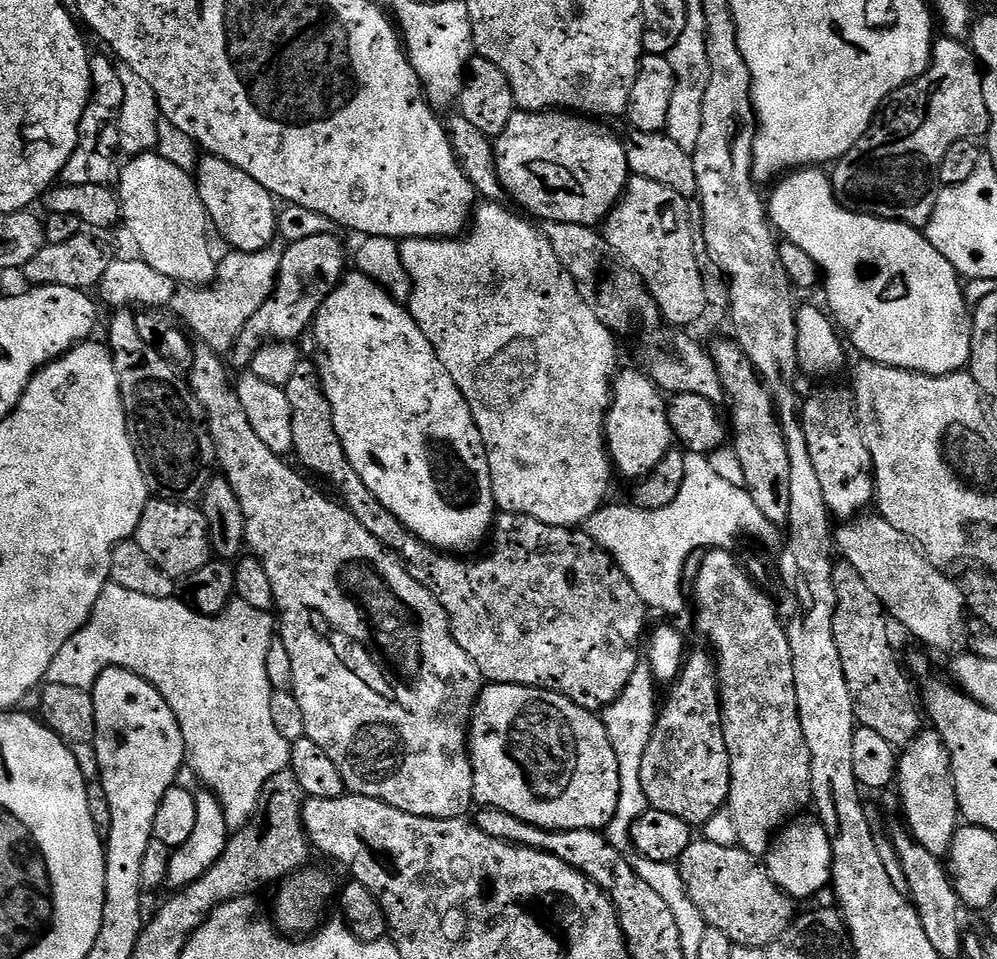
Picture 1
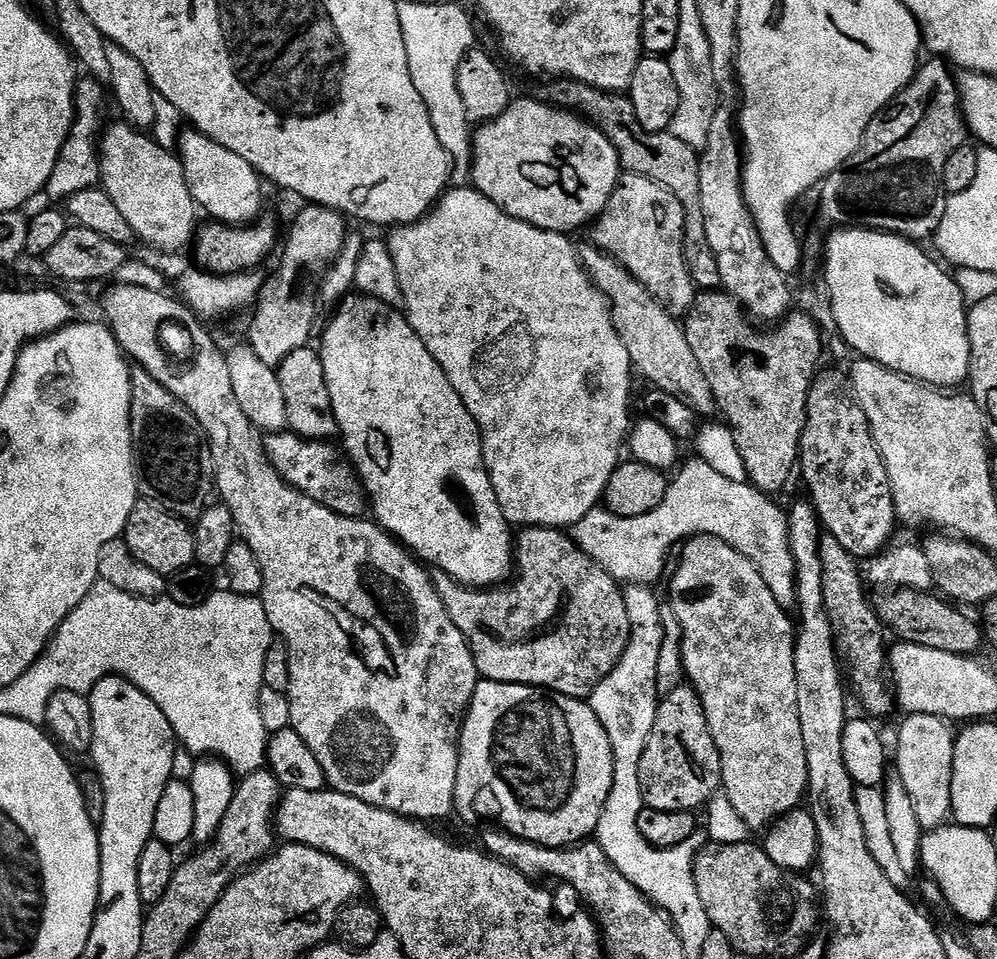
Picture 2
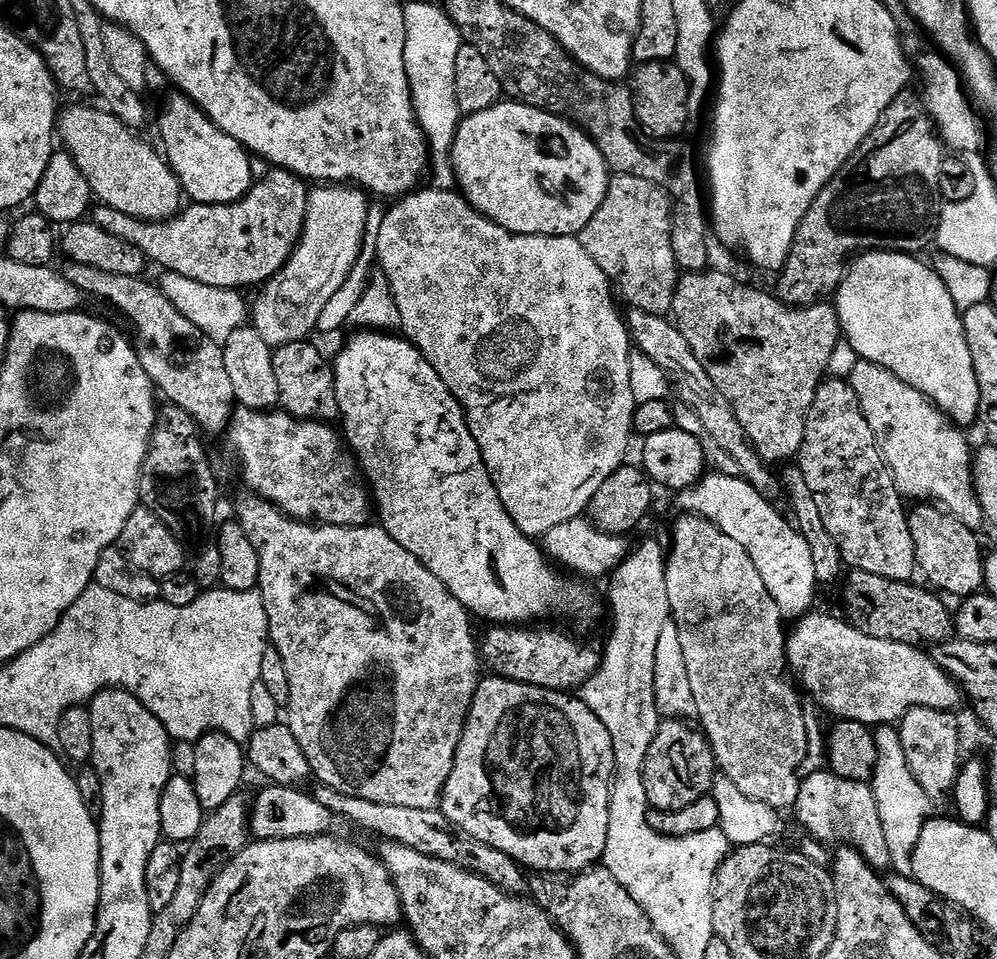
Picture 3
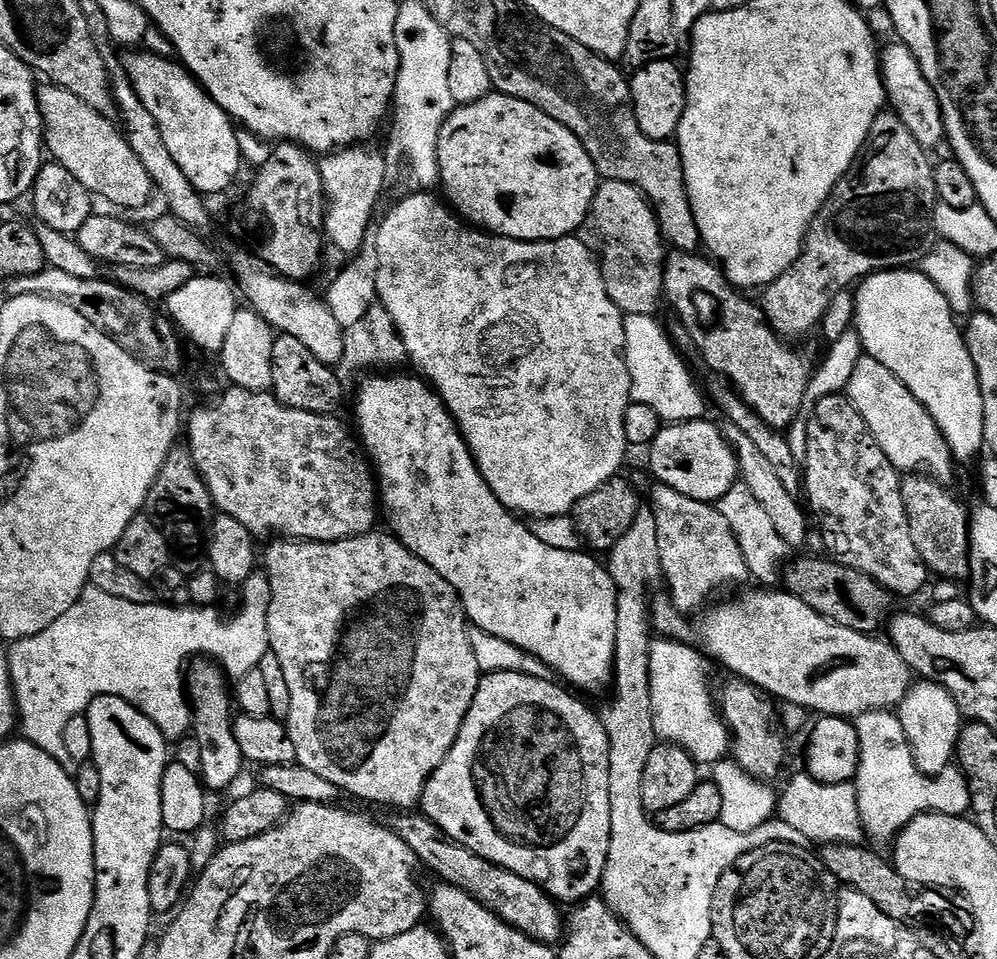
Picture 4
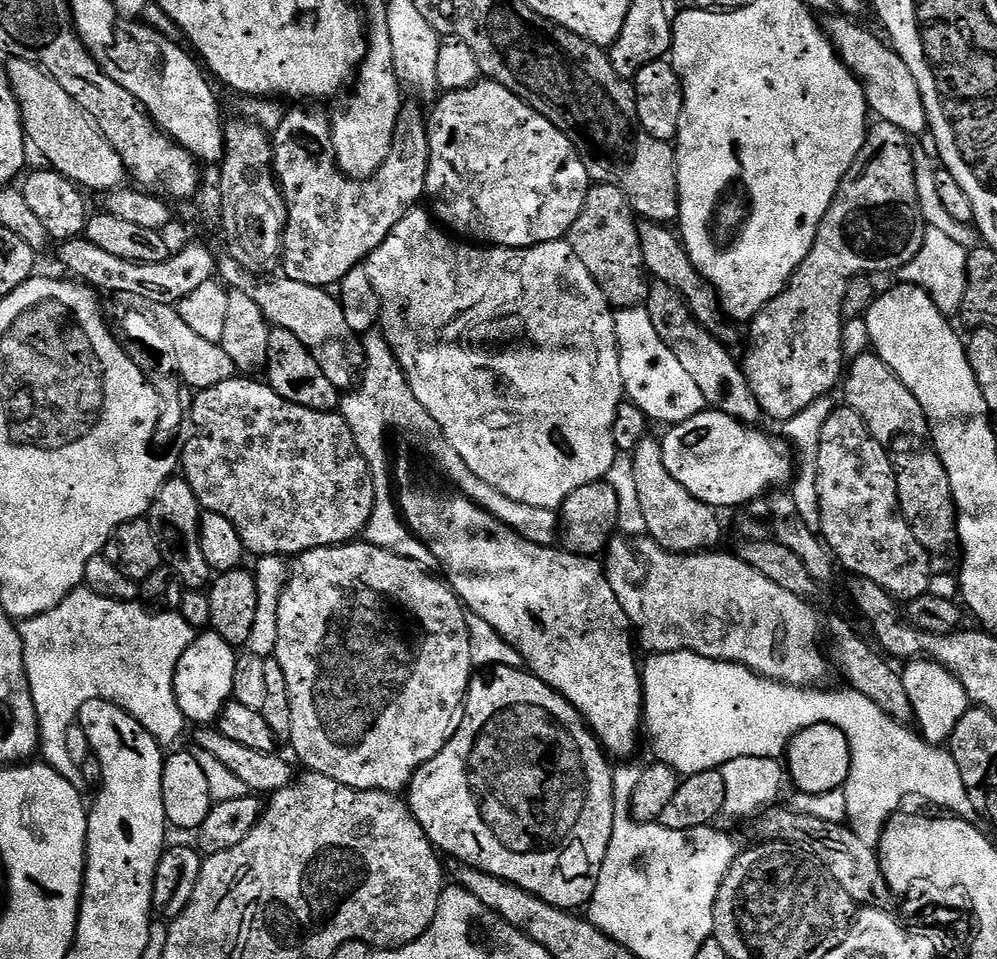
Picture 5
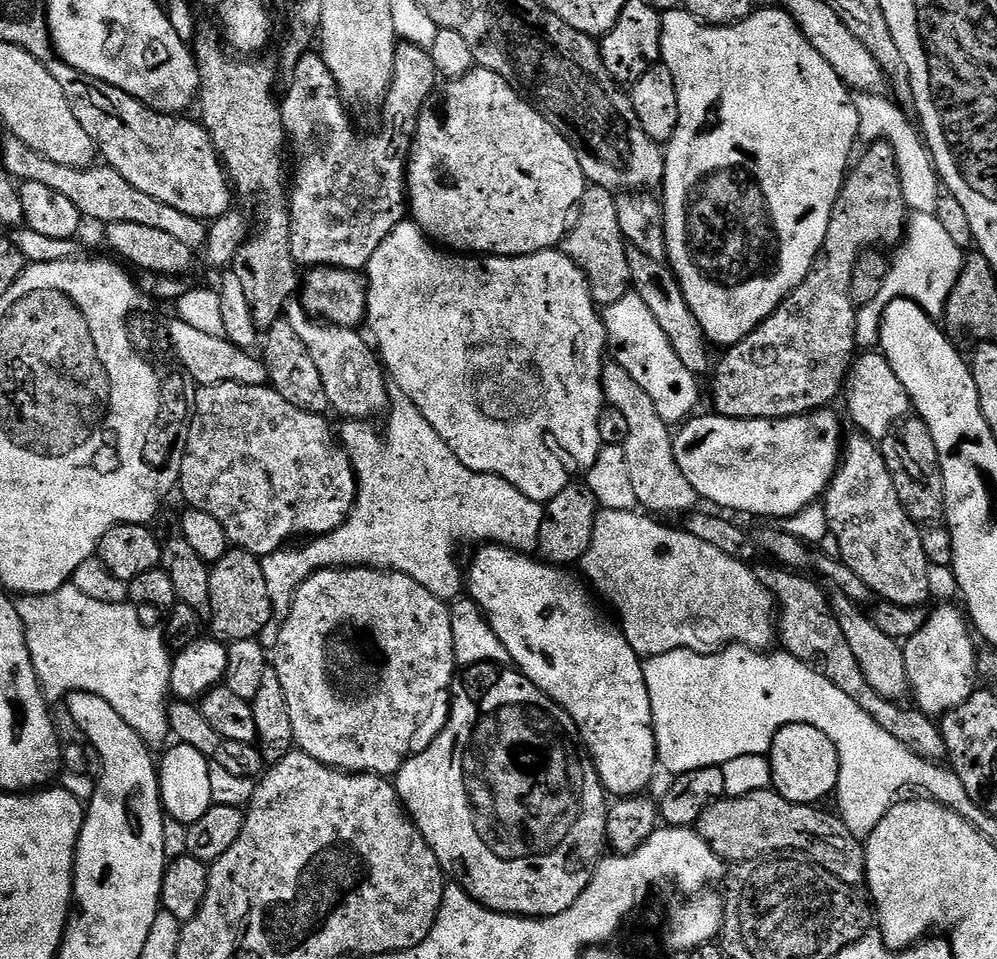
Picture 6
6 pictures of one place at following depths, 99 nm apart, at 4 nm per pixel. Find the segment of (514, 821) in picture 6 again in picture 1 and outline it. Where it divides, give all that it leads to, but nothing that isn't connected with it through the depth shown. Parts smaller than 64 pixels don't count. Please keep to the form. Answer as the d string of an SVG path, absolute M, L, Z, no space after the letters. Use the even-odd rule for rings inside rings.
M485 683L472 709L472 723L468 733L468 754L472 758L472 777L474 790L472 799L480 808L497 808L506 814L514 814L522 822L530 826L538 826L547 832L565 832L566 830L604 830L614 818L618 810L618 758L614 754L614 746L610 746L610 738L604 729L604 721L595 712L588 712L582 706L570 702L562 694L547 692L545 688L527 688L517 684Z

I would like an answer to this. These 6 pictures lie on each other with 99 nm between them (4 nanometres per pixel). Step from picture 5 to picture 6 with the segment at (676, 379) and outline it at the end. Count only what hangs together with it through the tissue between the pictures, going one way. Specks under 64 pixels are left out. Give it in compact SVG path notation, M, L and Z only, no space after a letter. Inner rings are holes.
M629 292L618 302L607 305L603 309L602 319L611 353L615 353L615 363L620 364L634 382L650 395L659 417L670 426L687 421L695 413L694 408L700 398L697 377L679 361L646 302L635 292Z

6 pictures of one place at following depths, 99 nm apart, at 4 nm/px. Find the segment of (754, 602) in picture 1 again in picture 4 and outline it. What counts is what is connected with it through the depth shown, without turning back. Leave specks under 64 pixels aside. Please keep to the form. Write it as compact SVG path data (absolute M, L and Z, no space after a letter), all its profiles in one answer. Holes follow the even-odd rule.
M656 482L653 485L650 511L657 523L662 580L668 583L667 595L681 612L699 613L723 584L740 584L749 579L742 546L719 507L707 500L686 498L665 484ZM739 678L729 679L729 684L721 692L718 692L718 711L724 717L725 724L731 736L730 752L731 755L752 776L765 782L775 781L775 776L784 768L784 736L781 721L778 719L778 708L774 703L773 697L767 692L761 692L755 685L749 684L747 680Z

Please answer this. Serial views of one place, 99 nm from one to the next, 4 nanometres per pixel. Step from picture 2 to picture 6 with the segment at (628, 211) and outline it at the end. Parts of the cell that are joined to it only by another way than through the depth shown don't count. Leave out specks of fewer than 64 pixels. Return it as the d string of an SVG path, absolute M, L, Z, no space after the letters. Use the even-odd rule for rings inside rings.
M585 187L578 212L579 215L568 229L568 235L562 241L562 251L582 270L582 274L588 280L590 294L597 305L607 306L616 303L632 288L628 261L630 245L622 234L622 226L618 226L616 196L605 188Z

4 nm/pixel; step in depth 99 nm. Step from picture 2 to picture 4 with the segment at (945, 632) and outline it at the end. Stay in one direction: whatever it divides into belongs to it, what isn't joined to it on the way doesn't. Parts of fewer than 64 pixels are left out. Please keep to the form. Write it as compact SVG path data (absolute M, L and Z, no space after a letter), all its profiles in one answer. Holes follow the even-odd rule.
M804 556L796 561L793 559L783 569L783 587L790 594L802 598L806 606L818 610L818 614L830 618L840 626L864 635L872 636L879 633L876 631L883 629L894 610L894 607L892 608L894 598L891 592L861 571L856 571L830 558L823 559L815 560L812 556Z

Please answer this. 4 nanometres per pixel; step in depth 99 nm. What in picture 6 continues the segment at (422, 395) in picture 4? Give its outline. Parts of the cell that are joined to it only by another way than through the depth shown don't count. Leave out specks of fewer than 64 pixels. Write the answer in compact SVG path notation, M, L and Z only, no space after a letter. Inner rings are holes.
M501 544L480 546L473 552L476 553L473 554L472 561L466 564L467 595L477 604L480 611L483 612L485 619L488 620L488 624L493 628L494 634L498 636L499 642L502 642L502 645L505 646L509 652L511 663L515 665L523 676L530 678L530 682L534 682L534 686L538 686L538 690L545 692L558 707L566 710L566 714L570 714L570 718L574 718L574 726L578 726L580 740L584 743L584 747L587 748L588 755L592 757L592 761L596 767L596 773L600 775L600 782L604 785L605 793L611 794L616 798L641 795L641 793L647 789L644 787L651 782L652 775L658 772L656 732L652 728L650 694L646 690L646 678L644 677L644 666L641 657L637 656L636 651L630 646L630 642L626 642L626 638L620 630L619 623L617 623L615 619L612 619L613 621L607 620L607 618L604 617L605 609L597 603L593 593L589 591L579 579L576 581L575 578L568 573L571 571L565 570L563 567L555 564L545 564L544 561L539 558L533 558L531 555L515 552L512 548L504 548Z

